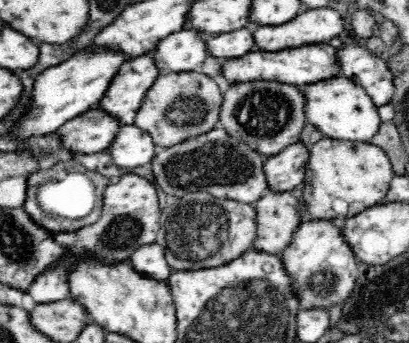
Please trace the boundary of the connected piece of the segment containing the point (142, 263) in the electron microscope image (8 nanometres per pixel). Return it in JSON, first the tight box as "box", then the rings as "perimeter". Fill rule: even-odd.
{"box":[130,242,173,281],"perimeter":[[[156,242],[141,245],[130,257],[132,268],[156,281],[166,281],[173,270],[168,266],[164,250]]]}

